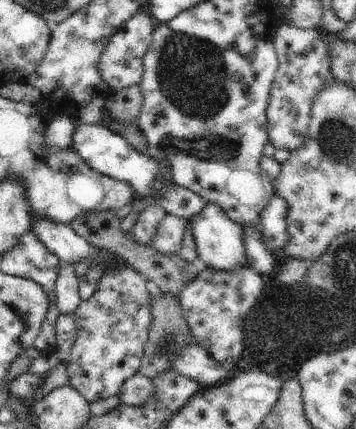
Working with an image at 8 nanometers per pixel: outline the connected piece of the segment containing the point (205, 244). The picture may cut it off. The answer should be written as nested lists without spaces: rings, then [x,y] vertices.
[[[206,202],[204,209],[189,219],[192,223],[192,233],[196,241],[197,257],[202,260],[208,269],[214,271],[238,271],[240,267],[250,267],[246,259],[246,247],[244,247],[244,229],[235,221],[228,219],[224,209],[218,205]]]

